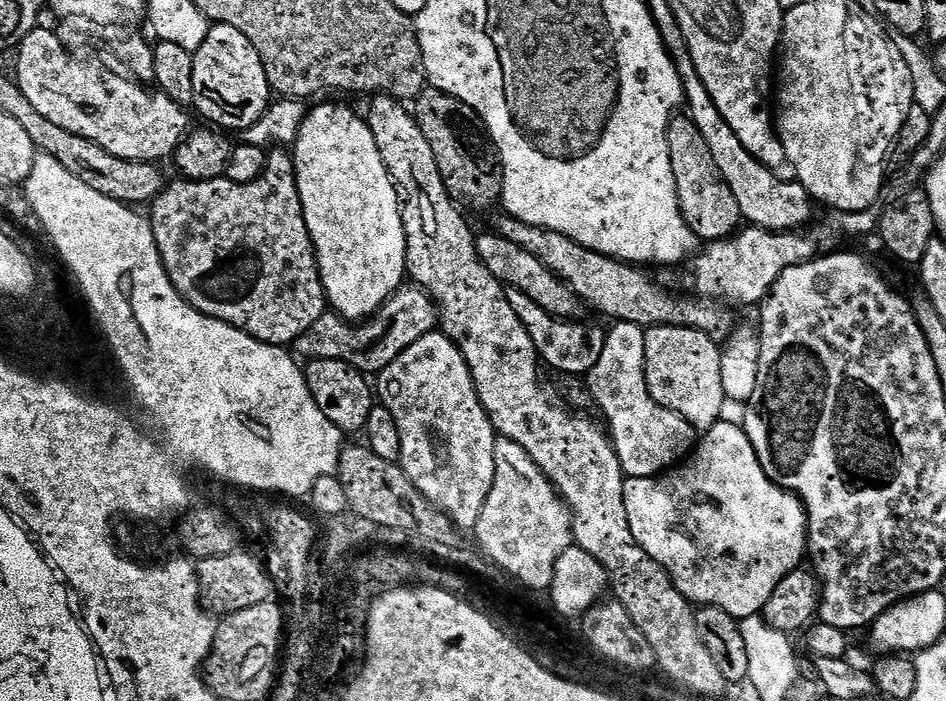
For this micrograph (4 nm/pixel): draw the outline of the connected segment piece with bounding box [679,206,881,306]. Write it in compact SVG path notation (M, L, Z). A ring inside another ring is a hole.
M876 206L861 212L832 210L821 224L813 223L807 230L794 232L771 232L765 228L745 227L729 239L714 240L701 247L698 254L693 255L679 269L680 284L684 287L681 289L685 293L695 293L703 299L727 302L732 306L759 305L767 298L774 282L778 282L780 275L790 270L790 266L798 266L821 254L843 249L847 240L860 240L871 232L873 235L880 226L880 213L881 209Z

